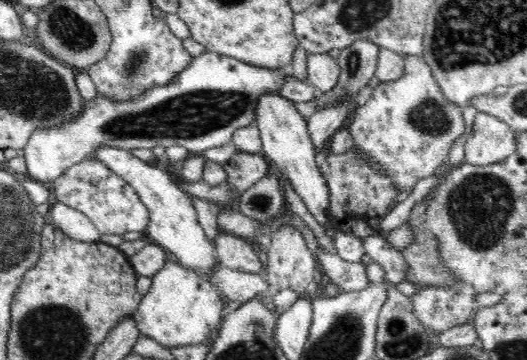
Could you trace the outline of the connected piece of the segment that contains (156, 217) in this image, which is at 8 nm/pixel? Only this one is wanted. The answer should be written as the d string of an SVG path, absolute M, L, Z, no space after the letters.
M101 145L95 151L95 159L109 167L113 174L119 175L119 178L135 189L141 202L149 211L147 233L151 235L152 240L165 251L175 253L179 263L187 269L198 274L201 273L208 278L209 273L215 267L217 256L213 253L213 243L207 239L205 231L199 224L197 213L193 207L193 197L177 187L163 167L155 165L153 162L144 163L124 149Z

